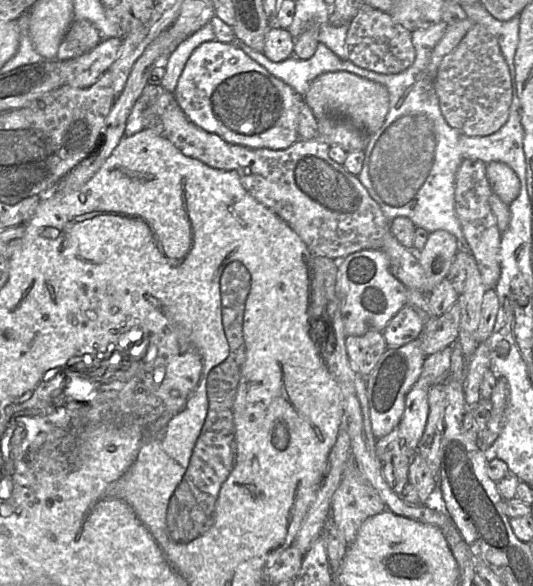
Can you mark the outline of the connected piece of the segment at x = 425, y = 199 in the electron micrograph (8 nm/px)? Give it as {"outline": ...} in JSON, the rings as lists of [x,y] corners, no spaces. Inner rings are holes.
{"outline":[[[214,17],[210,23],[213,27],[216,41],[222,43],[234,43],[235,41],[252,60],[289,85],[300,96],[306,94],[316,77],[327,72],[350,72],[385,86],[389,93],[389,110],[382,126],[374,134],[369,135],[368,144],[364,150],[363,167],[357,177],[389,220],[398,216],[404,216],[409,218],[416,228],[424,228],[428,233],[437,230],[447,231],[455,236],[461,247],[462,229],[455,213],[454,192],[456,172],[463,161],[459,147],[459,137],[462,133],[449,126],[445,121],[439,106],[435,79],[429,75],[429,62],[432,51],[447,29],[447,24],[443,20],[427,29],[418,29],[412,32],[415,60],[410,67],[397,74],[380,74],[358,67],[348,59],[339,58],[323,43],[318,44],[314,55],[307,60],[298,59],[293,55],[284,61],[273,62],[262,52],[253,50],[241,40],[235,40],[233,28],[219,17]]]}

